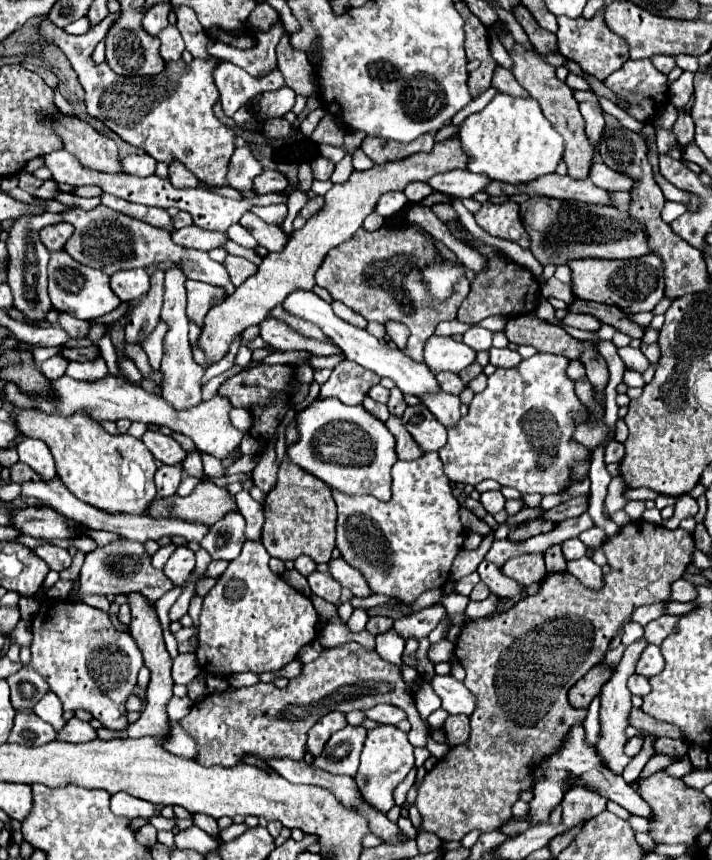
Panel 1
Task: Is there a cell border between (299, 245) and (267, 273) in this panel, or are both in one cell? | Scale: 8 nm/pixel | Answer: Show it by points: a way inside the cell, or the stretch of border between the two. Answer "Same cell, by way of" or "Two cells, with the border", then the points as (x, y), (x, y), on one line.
Same cell, by way of (291, 269)

